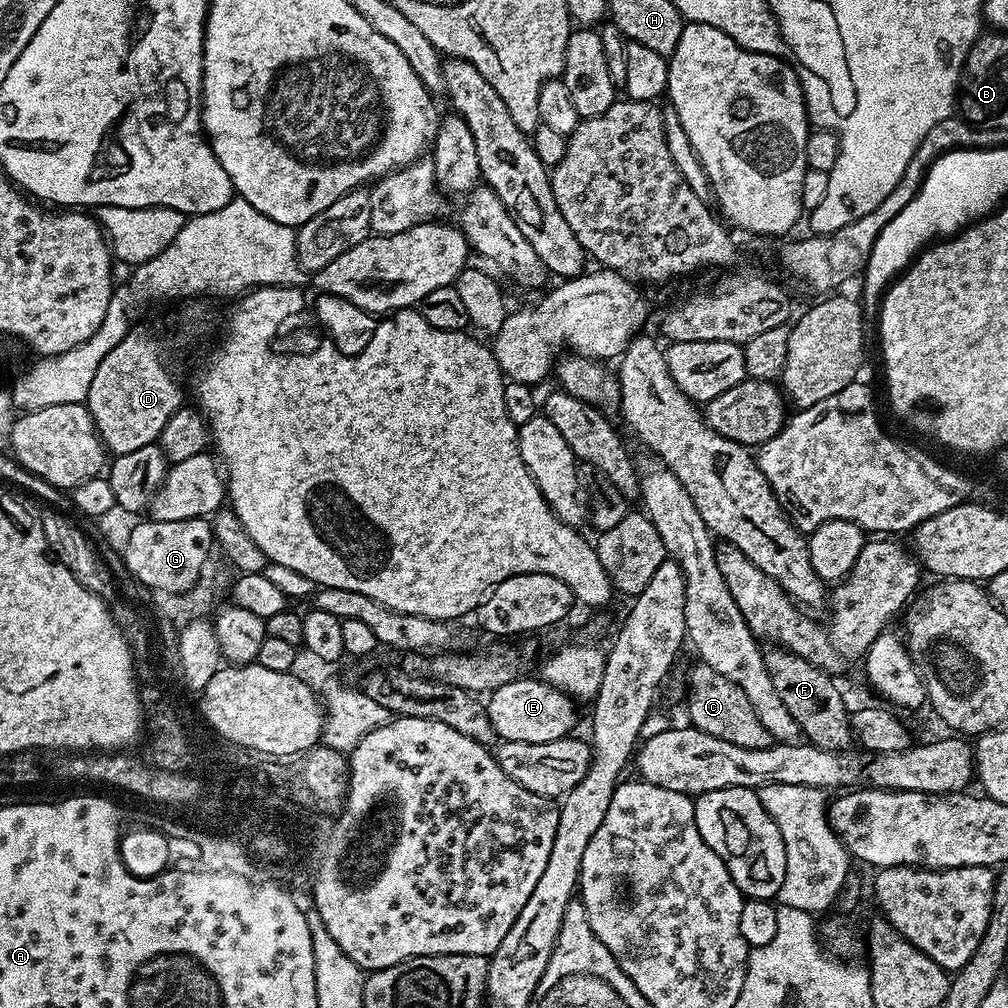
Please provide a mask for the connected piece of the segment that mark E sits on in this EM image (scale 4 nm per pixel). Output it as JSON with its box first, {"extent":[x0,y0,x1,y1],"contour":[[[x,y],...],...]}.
{"extent":[487,678,577,744],"contour":[[[517,678],[506,682],[506,686],[498,686],[487,697],[487,716],[497,737],[500,740],[531,744],[565,739],[571,733],[568,731],[576,724],[577,705],[573,697],[565,695],[543,678],[524,679]]]}

